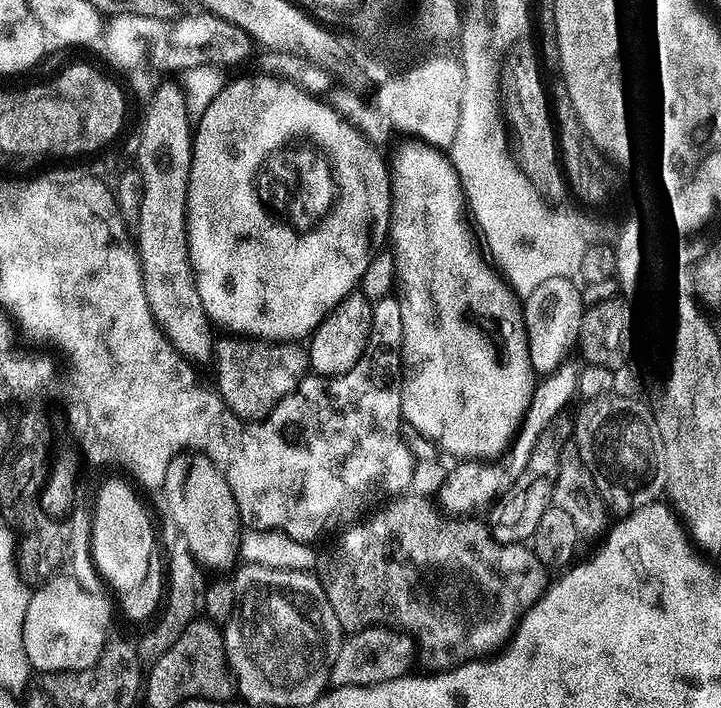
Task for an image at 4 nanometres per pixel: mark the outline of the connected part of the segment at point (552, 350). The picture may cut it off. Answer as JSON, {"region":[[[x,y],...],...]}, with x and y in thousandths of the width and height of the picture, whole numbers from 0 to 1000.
{"region":[[[768,394],[752,398],[746,410],[731,414],[732,424],[724,429],[724,470],[731,487],[731,508],[738,518],[739,527],[759,528],[767,525],[777,514],[784,513],[788,490],[795,490],[804,468],[804,449],[807,445],[807,412],[803,405],[793,403],[792,394]]]}

